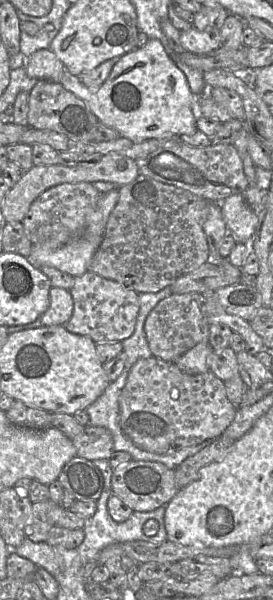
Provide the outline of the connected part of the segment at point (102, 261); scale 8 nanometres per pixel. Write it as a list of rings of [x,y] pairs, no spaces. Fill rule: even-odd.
[[[141,174],[131,183],[118,187],[118,192],[119,198],[108,218],[103,240],[88,265],[89,272],[119,282],[137,293],[156,293],[208,262],[209,248],[203,224],[211,202]]]

